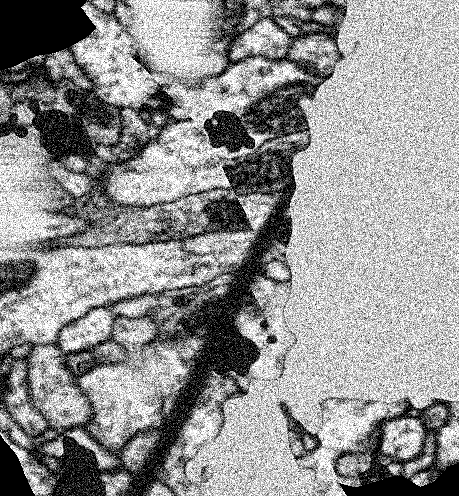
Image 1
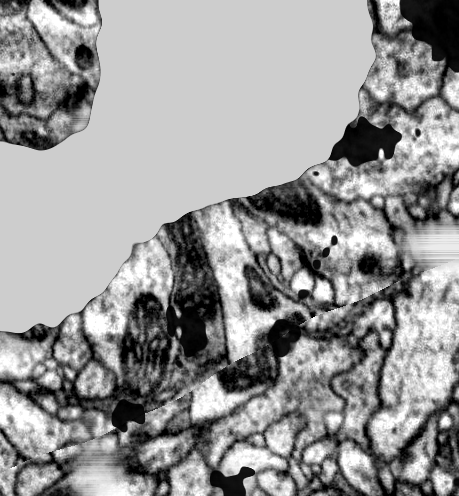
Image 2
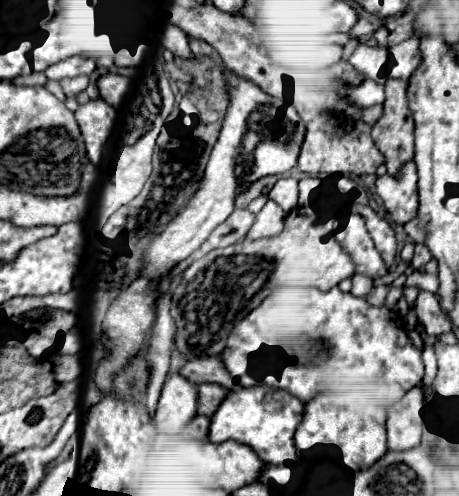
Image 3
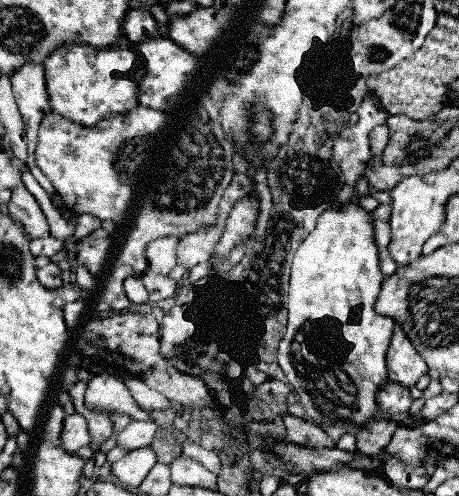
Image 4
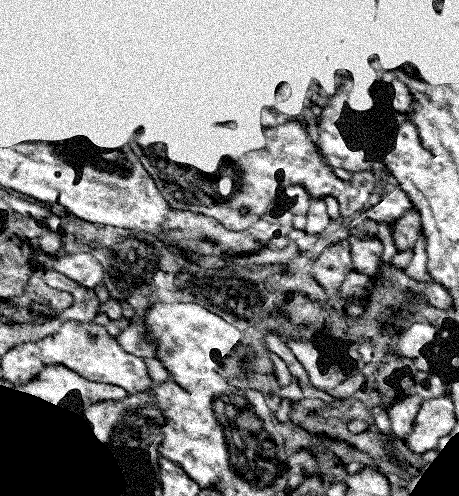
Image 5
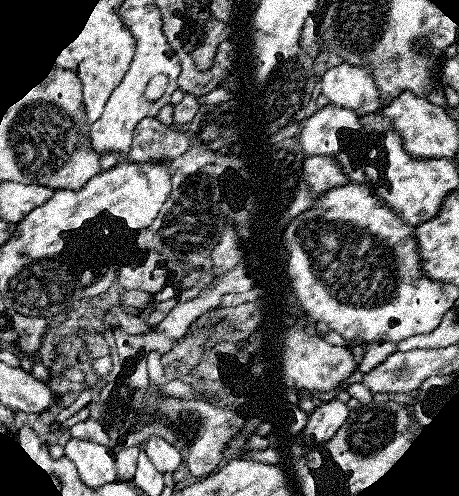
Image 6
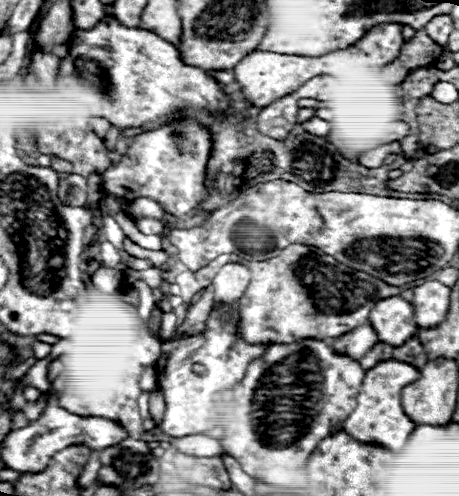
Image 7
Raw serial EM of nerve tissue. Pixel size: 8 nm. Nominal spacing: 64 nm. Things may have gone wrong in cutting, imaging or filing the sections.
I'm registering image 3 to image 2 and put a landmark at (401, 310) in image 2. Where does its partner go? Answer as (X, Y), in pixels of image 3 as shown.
(422, 216)

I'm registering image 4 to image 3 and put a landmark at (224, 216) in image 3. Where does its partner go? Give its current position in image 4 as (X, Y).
(211, 250)

